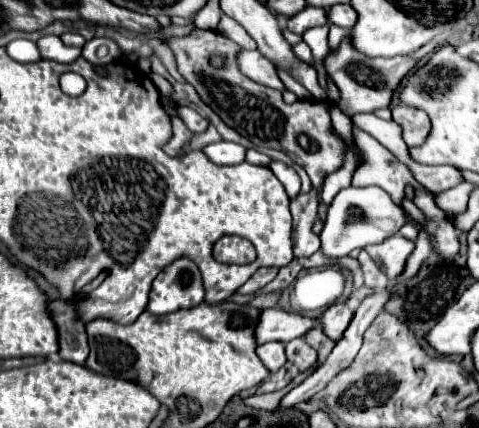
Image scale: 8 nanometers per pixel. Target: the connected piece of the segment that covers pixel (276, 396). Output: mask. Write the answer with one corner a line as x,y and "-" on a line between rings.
298,378
294,380
292,384
288,384
286,388
278,390
278,392
270,392
270,394
260,394
260,396
250,396
246,398
246,404
252,406
252,408
258,408
258,410
276,410
278,404
280,404
280,398
284,398
284,394
288,394
288,390
292,390
292,386
298,386
304,378

